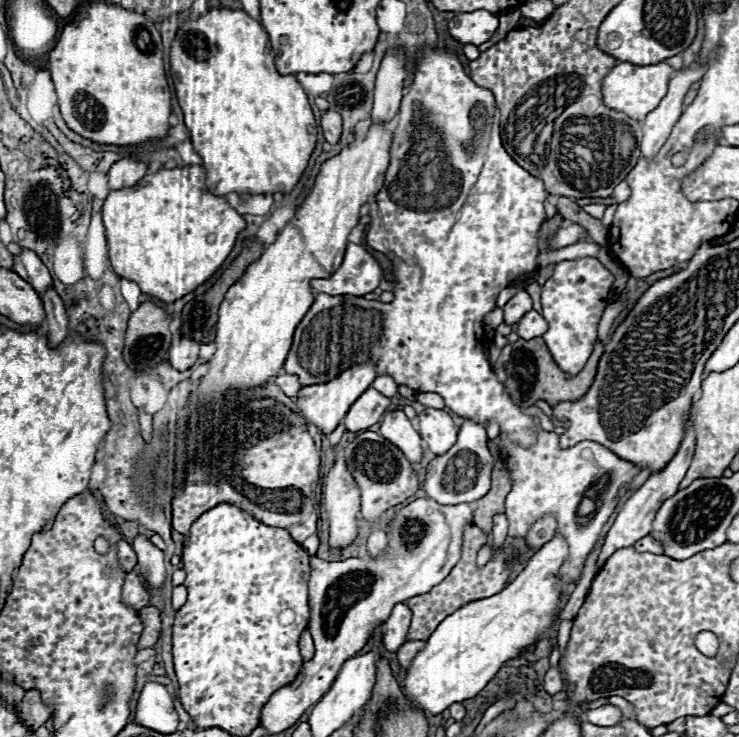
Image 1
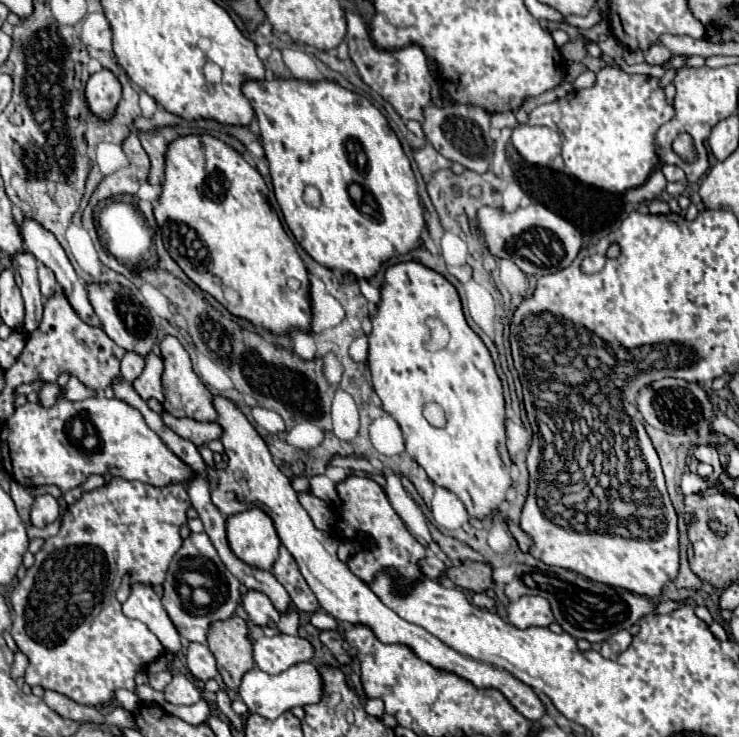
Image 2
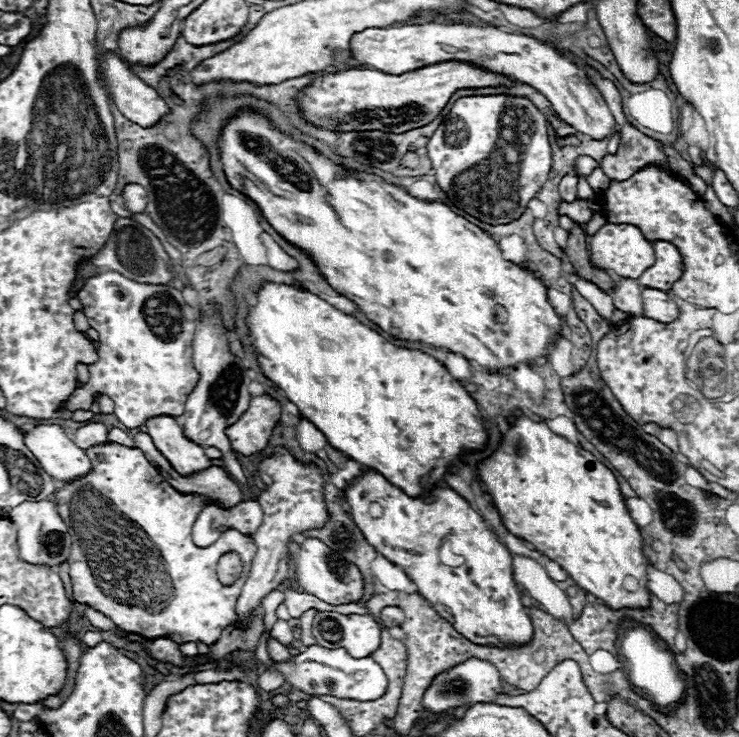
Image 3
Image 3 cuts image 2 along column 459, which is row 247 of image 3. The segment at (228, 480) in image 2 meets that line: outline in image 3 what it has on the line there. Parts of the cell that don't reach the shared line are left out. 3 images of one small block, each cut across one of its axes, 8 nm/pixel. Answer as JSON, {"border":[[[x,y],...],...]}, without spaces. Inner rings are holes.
{"border":[[[658,240],[654,242],[654,258],[656,262],[638,278],[642,288],[656,288],[668,292],[672,284],[682,276],[682,256],[674,244]]]}

